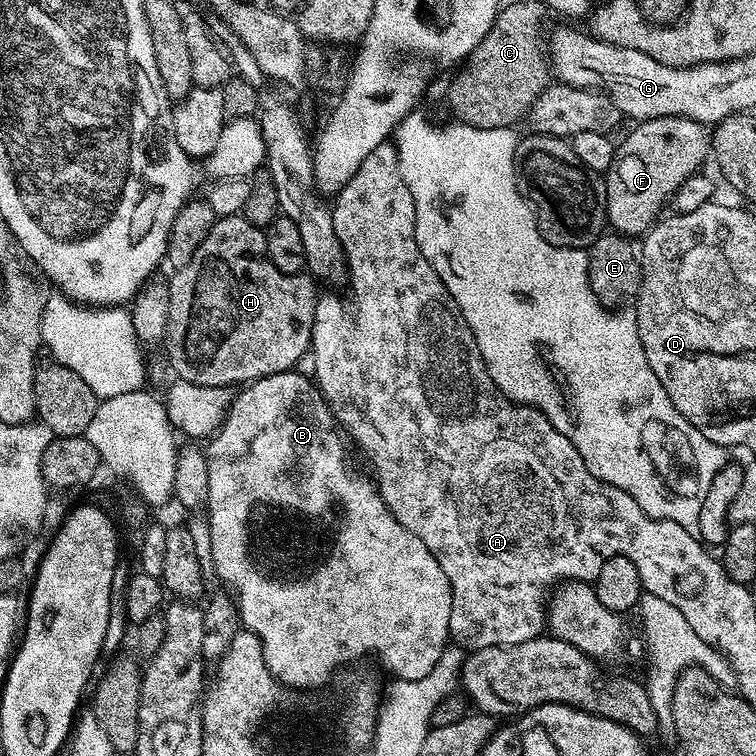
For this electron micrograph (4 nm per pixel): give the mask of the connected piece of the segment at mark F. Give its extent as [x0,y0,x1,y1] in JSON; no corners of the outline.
[606,116,710,238]

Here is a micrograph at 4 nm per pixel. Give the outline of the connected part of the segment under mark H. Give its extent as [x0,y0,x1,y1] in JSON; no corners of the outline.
[166,214,318,389]

